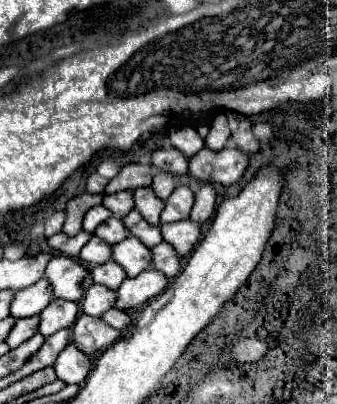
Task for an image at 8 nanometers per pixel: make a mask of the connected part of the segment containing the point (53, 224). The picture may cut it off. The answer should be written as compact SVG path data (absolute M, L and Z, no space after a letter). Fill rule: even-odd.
M63 211L53 213L53 215L45 221L45 237L51 237L51 235L59 233L61 227L63 227L63 223L65 223L65 213L63 213Z

